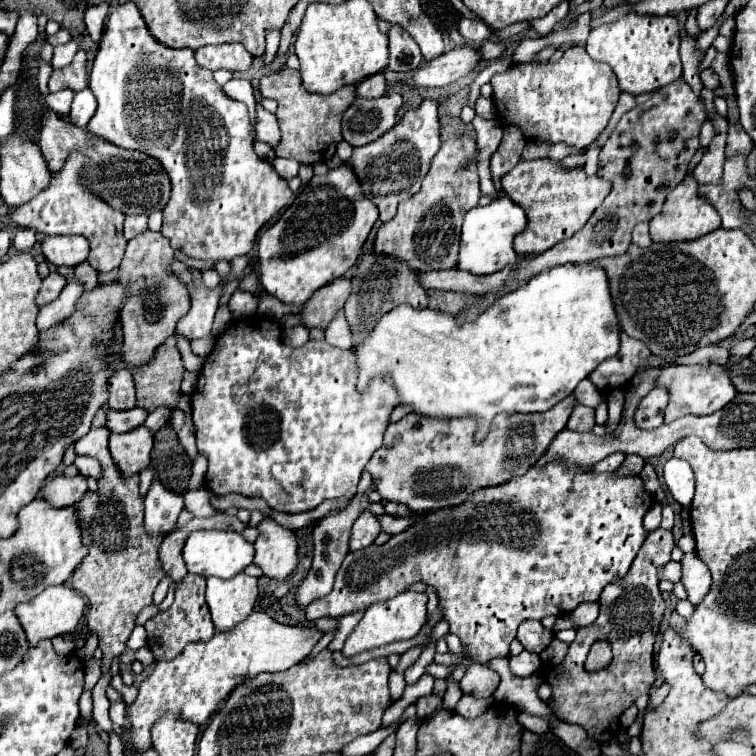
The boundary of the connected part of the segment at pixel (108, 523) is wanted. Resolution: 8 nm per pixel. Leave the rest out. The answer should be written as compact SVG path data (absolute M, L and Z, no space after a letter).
M91 428L85 436L75 442L75 452L93 456L101 464L101 478L97 478L97 492L87 490L79 502L73 504L79 516L81 540L89 546L89 554L83 558L81 566L73 572L71 584L89 600L87 626L89 632L99 638L99 648L103 652L101 672L107 674L111 662L123 654L127 640L135 628L139 612L153 604L153 592L159 580L165 576L157 550L165 534L151 536L143 528L143 496L139 494L139 474L125 478L111 458L107 448L109 428Z

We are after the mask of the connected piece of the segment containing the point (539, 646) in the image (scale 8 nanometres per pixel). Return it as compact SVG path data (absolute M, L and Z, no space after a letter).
M525 620L517 630L517 638L527 650L539 654L553 640L553 632L545 630L539 620Z

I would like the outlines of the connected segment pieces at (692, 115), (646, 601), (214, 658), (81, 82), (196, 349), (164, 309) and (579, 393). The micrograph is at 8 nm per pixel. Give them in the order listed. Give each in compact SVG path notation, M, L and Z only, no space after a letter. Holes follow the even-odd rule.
M683 78L657 90L645 104L639 104L633 110L625 112L599 154L597 174L603 176L605 180L611 180L613 188L611 188L609 196L603 200L603 204L589 218L589 222L583 226L583 230L579 230L575 236L555 244L547 252L537 254L533 260L531 258L523 260L523 264L519 266L519 272L517 272L515 280L509 284L509 288L485 294L485 300L461 310L459 316L471 320L475 316L475 312L479 312L487 304L491 304L497 296L519 288L529 278L533 278L535 274L539 274L551 266L569 264L569 262L581 264L581 262L591 262L591 260L605 258L605 256L623 254L631 244L633 226L639 220L655 218L661 212L667 194L685 178L687 164L689 164L691 156L695 154L695 150L699 148L697 136L699 136L699 128L703 122L705 122L703 106Z
M657 528L649 532L645 538L637 558L631 564L631 570L619 580L611 582L603 588L599 598L599 618L583 628L577 630L575 642L569 644L567 656L557 666L545 666L543 678L551 686L551 708L555 716L563 722L581 726L587 736L599 744L613 740L619 730L621 714L643 694L649 694L655 682L653 670L653 644L659 632L661 616L663 616L663 598L659 592L659 578L657 568L671 560L671 550L675 548L675 540L671 530ZM597 640L607 640L613 650L611 664L595 674L583 670L583 658L587 658L589 648Z
M251 612L251 616L239 622L233 630L215 632L215 636L207 642L187 644L177 658L169 662L157 662L153 672L139 684L137 700L131 706L127 706L127 750L137 754L149 750L153 746L151 728L165 714L175 714L179 716L179 720L189 720L197 726L207 724L217 706L247 678L255 678L263 672L289 670L291 666L299 664L309 652L311 653L307 659L312 659L327 648L333 636L331 631L321 638L321 632L317 628L285 626L275 622L265 612Z
M79 48L79 52L73 58L73 64L61 70L53 70L49 78L49 92L57 92L61 88L69 88L73 92L85 90L89 84L87 76L87 54Z
M209 334L209 336L201 338L201 340L193 340L193 342L191 342L191 350L193 350L193 354L197 354L197 356L207 356L207 354L211 352L213 344L215 344L215 338Z
M145 230L127 242L125 256L117 268L117 284L127 288L127 298L119 312L123 330L123 358L129 364L141 366L153 350L175 332L175 324L183 312L189 310L189 292L183 280L173 272L175 252L161 232Z
M587 378L579 382L579 386L575 388L573 396L575 396L575 404L593 406L593 408L605 400L605 396L603 396L603 394L601 394L601 392L599 392Z

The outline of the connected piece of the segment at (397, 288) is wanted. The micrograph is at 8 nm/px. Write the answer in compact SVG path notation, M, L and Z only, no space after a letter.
M363 252L351 276L351 292L345 302L347 322L355 326L357 332L371 328L371 318L377 318L401 302L411 304L413 308L427 308L427 292L419 284L419 270L411 270L403 260L395 260L393 256L375 256L375 252Z

